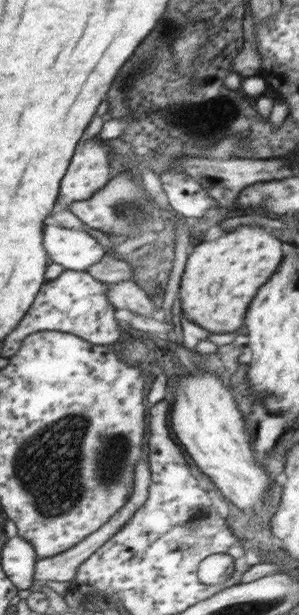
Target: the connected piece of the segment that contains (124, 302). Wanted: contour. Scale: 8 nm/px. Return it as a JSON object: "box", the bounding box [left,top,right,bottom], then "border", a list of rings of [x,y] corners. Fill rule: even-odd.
{"box":[107,281,158,317],"border":[[[134,281],[107,284],[107,296],[114,308],[147,317],[158,316],[147,293]]]}

